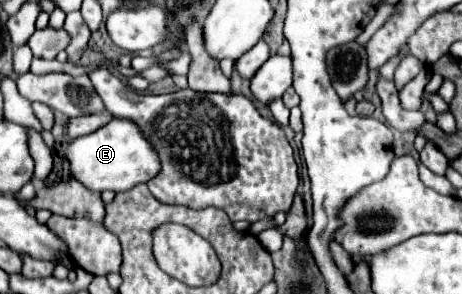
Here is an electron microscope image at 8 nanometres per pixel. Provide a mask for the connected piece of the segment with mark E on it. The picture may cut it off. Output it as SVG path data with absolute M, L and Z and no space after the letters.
M113 119L95 133L73 139L67 149L67 159L71 165L71 175L87 185L87 189L99 193L107 189L117 193L129 191L133 185L147 183L161 171L161 159L157 151L131 119Z

